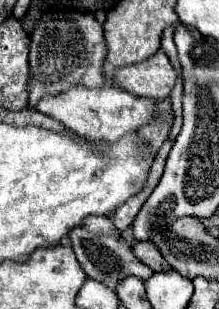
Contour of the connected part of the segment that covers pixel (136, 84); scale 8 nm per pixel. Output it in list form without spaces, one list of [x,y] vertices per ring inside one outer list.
[[[163,51],[155,53],[143,63],[123,67],[115,75],[117,87],[137,97],[151,97],[151,99],[169,97],[175,83],[177,83],[177,71]]]

